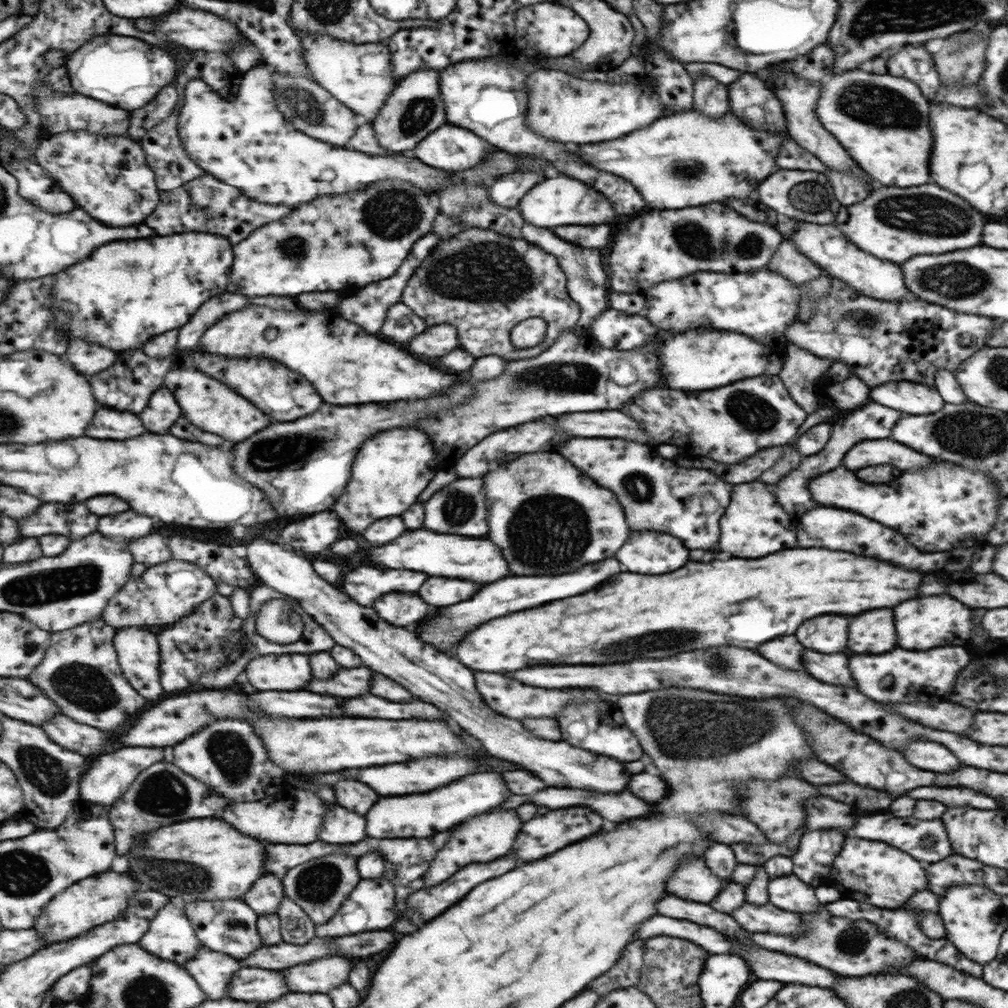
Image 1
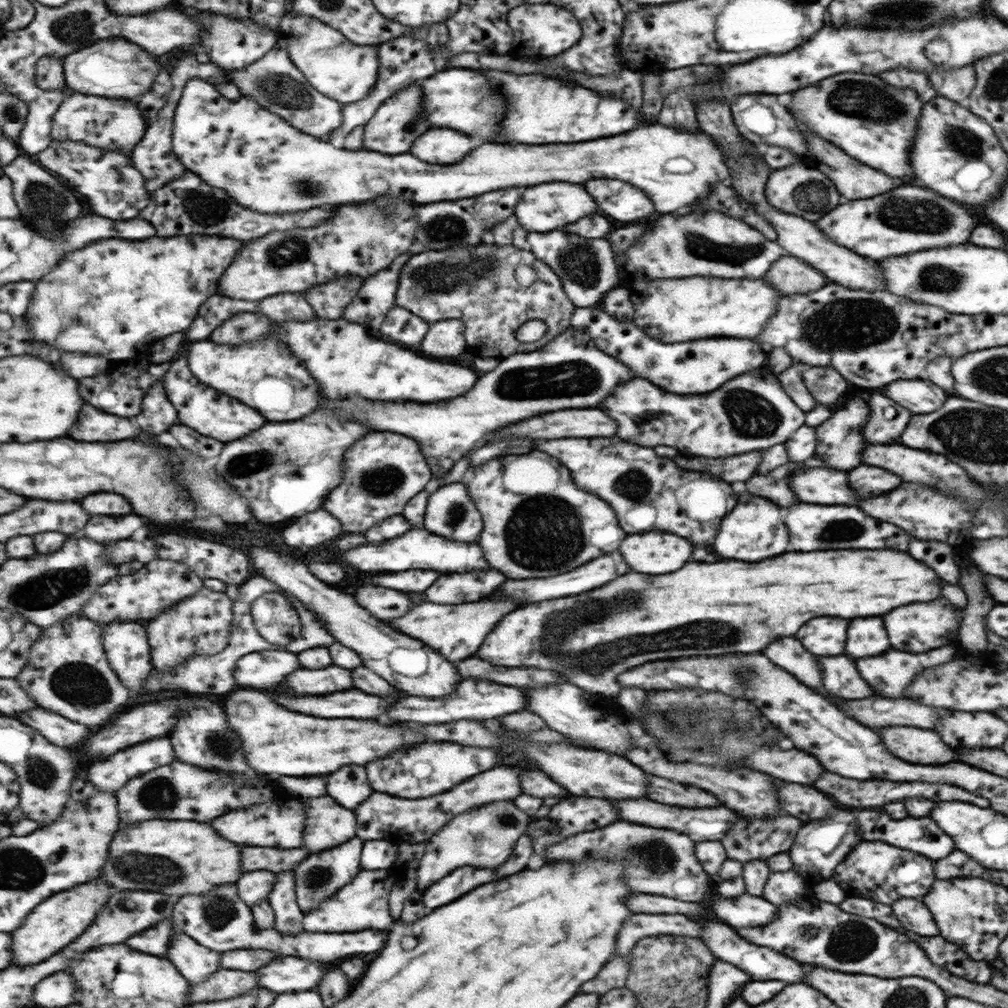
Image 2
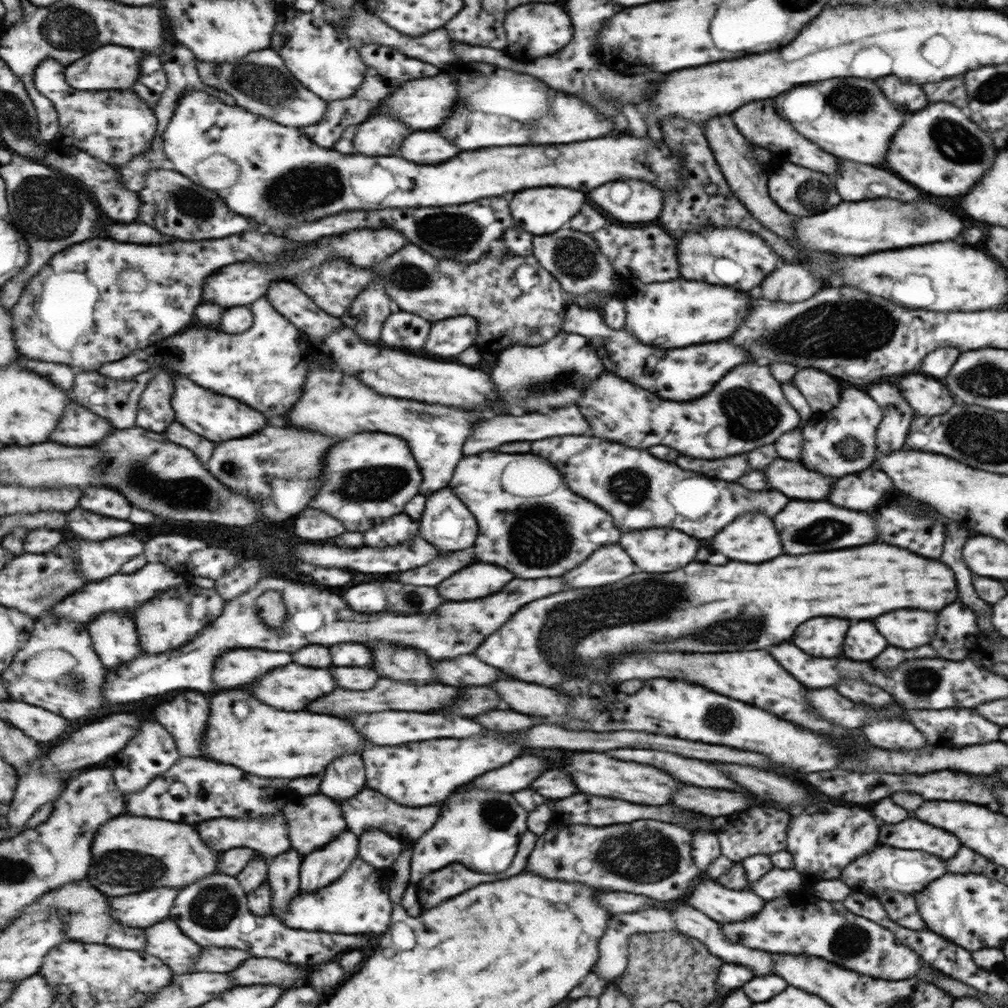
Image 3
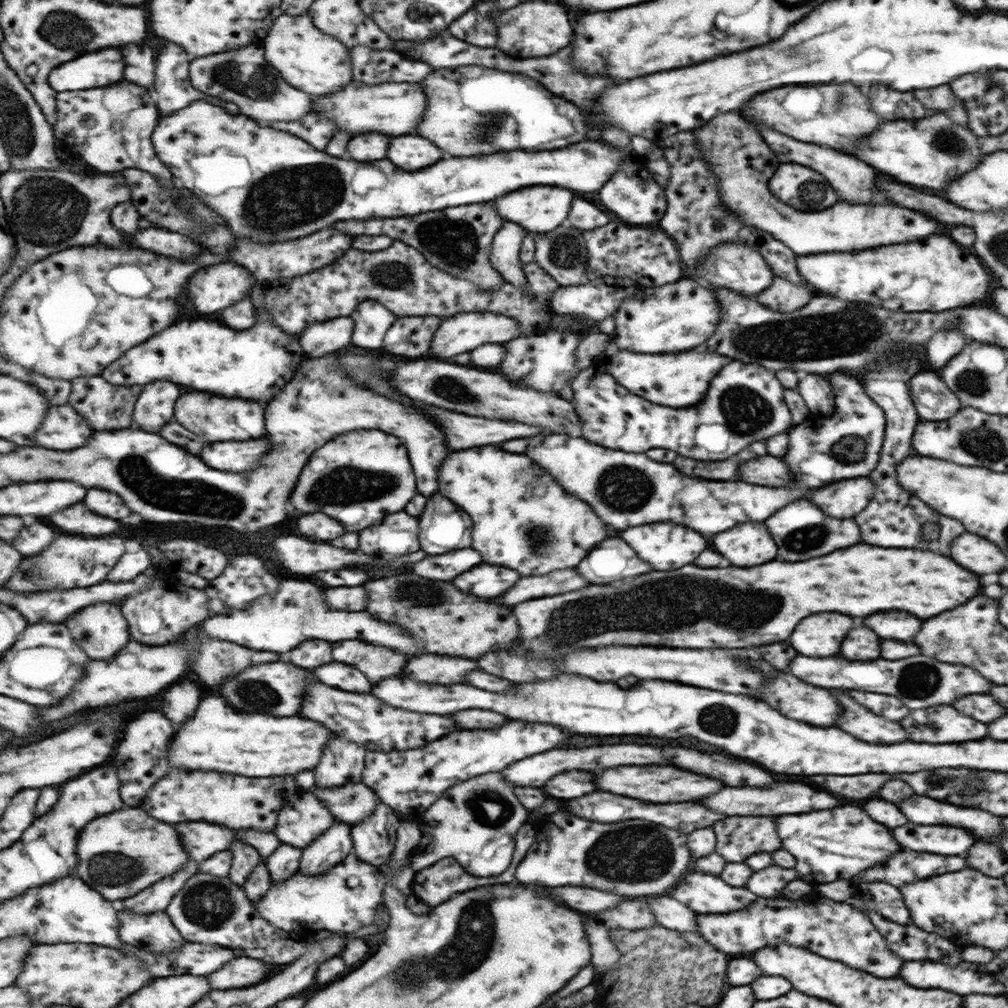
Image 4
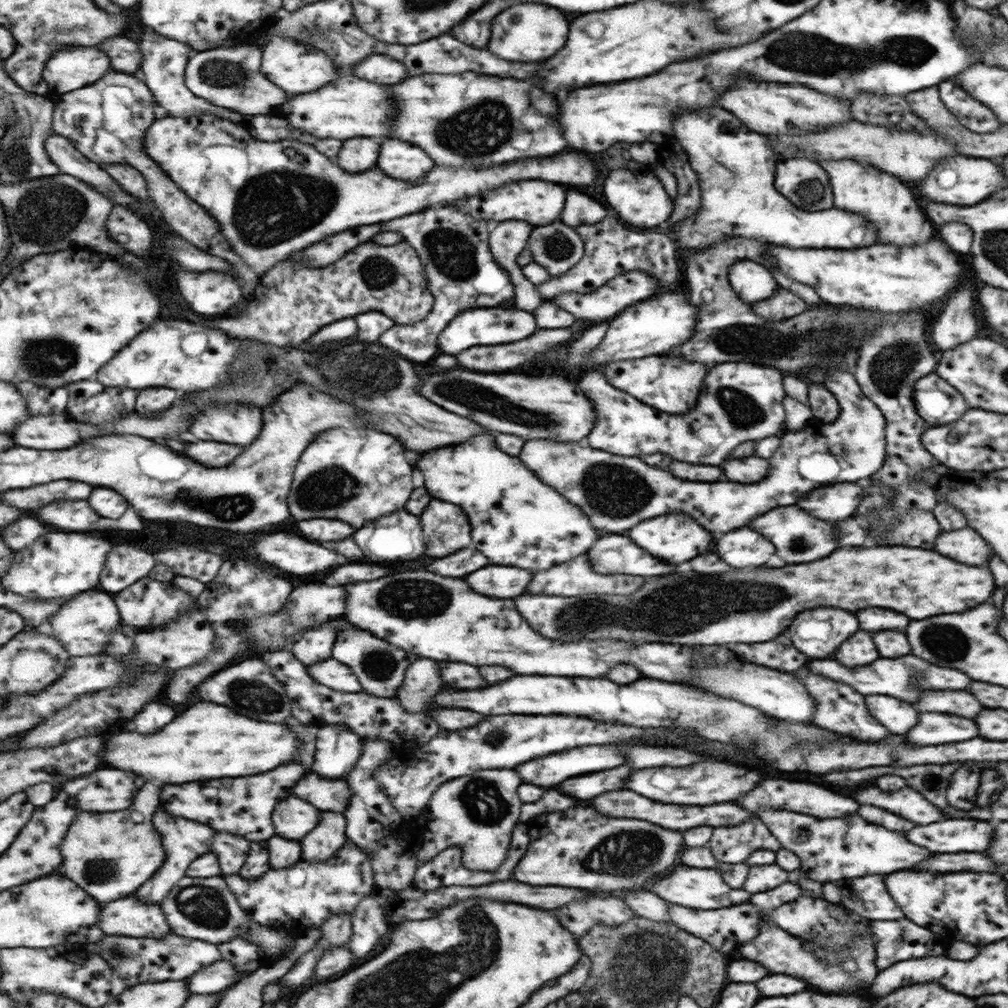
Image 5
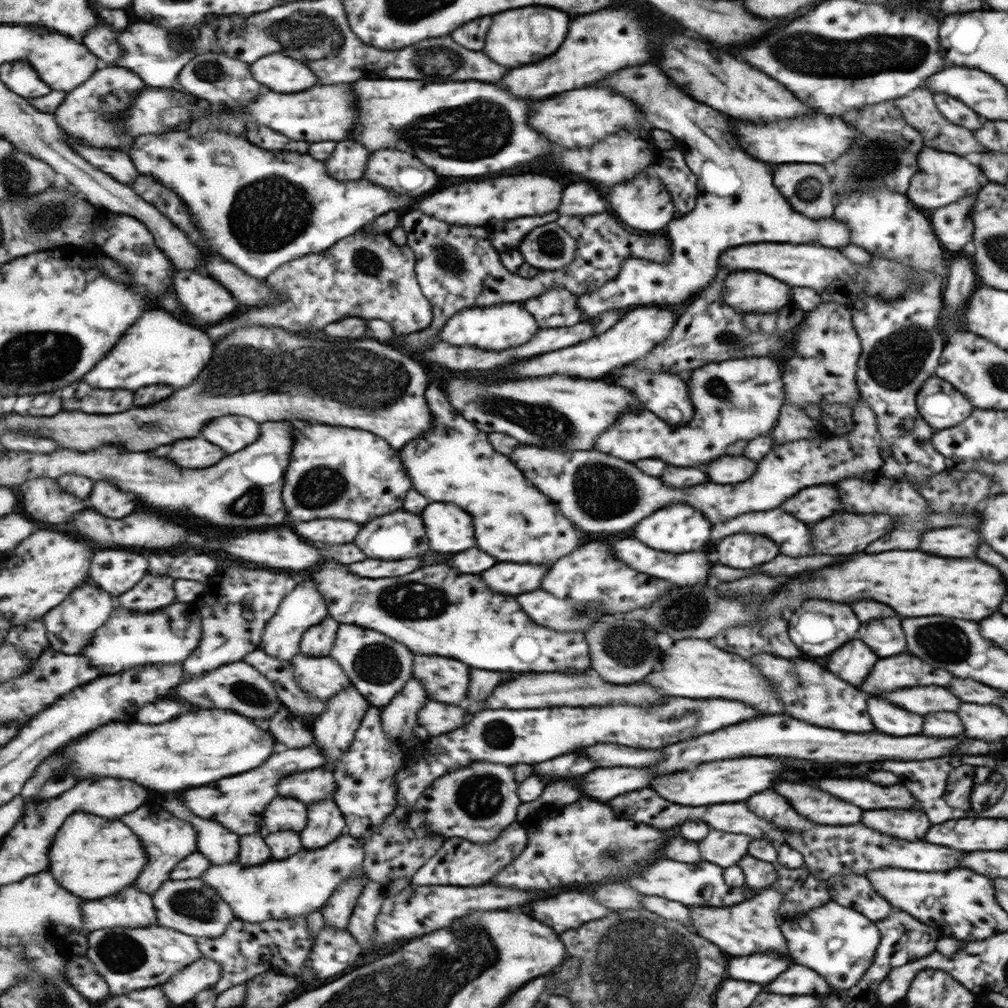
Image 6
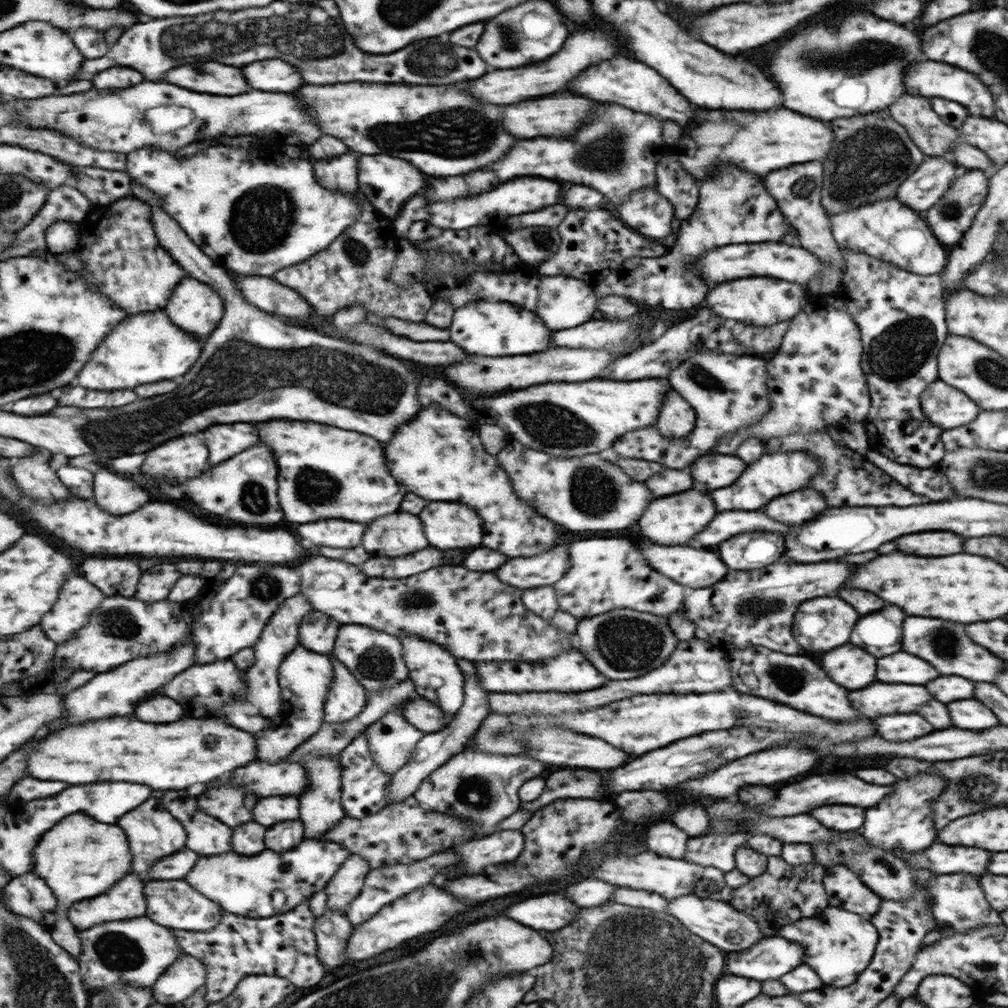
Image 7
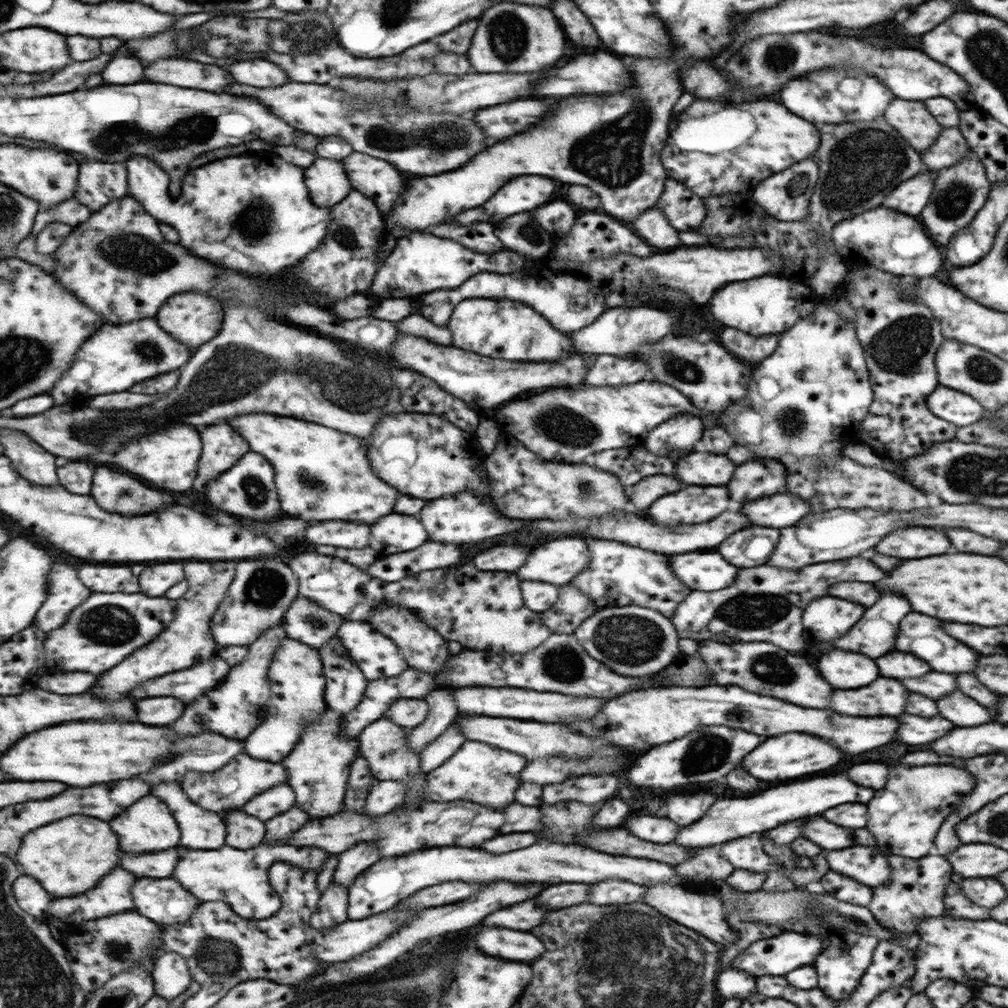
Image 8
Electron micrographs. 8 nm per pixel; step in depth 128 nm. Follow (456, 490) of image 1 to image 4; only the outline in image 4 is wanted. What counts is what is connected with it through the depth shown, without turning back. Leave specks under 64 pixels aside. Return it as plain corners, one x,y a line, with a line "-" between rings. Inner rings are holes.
439,493
426,498
425,510
418,516
419,522
419,546
427,554
443,554
457,548
469,548
471,546
471,519
459,506
449,502
445,496
-
441,514
449,514
449,524
453,528
439,530
-
457,518
457,520
455,520
-
445,532
455,532
453,536

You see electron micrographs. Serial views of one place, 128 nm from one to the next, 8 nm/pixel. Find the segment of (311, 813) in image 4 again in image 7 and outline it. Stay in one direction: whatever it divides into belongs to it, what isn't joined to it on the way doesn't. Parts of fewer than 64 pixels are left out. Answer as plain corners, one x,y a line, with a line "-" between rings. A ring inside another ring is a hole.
279,795
262,797
259,800
259,808
255,808
255,820
263,826
275,826
279,822
287,820
298,820
301,817
299,812
299,798
293,795

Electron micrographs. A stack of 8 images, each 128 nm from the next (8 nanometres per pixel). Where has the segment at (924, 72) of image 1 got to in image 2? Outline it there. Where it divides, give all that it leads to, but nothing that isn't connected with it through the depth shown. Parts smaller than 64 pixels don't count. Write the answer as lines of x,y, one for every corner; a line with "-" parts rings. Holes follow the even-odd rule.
897,66
897,68
885,70
885,72
877,75
883,82
889,83
891,86
915,90
919,100
923,103
935,97
935,89
929,83
929,78
927,78
928,74
923,73
923,71
913,72
913,70
907,70
903,66

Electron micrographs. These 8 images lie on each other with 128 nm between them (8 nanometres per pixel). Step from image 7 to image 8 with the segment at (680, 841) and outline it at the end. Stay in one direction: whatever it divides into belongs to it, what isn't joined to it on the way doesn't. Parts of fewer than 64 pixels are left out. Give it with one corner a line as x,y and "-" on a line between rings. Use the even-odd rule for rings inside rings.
639,816
627,822
627,828
633,836
639,836
645,842
653,844
673,844
679,834
679,828
667,818
655,816

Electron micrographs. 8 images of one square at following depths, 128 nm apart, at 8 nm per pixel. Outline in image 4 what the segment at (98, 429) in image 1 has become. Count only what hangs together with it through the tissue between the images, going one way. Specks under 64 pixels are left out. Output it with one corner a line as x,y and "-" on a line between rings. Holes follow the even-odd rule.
55,406
55,410
51,410
51,418
47,418
47,426
39,432
37,444
51,450
75,450
83,448
93,434
93,425
81,418
73,406

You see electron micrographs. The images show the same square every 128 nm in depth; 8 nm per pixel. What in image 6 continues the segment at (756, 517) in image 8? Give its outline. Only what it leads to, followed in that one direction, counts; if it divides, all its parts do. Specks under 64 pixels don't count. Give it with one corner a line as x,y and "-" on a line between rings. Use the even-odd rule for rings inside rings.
815,485
807,487
807,490
799,490
791,500
783,501
779,509
799,514
803,522
819,522
842,511
837,489
832,485

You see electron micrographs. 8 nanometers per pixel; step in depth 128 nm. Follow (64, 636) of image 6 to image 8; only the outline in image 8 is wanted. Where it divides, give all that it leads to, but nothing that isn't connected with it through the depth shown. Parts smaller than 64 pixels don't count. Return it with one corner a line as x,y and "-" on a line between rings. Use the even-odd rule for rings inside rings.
67,564
55,566
49,574
49,598
37,612
33,624
50,634
61,628
69,614
91,598
91,594
93,591
79,580
75,568

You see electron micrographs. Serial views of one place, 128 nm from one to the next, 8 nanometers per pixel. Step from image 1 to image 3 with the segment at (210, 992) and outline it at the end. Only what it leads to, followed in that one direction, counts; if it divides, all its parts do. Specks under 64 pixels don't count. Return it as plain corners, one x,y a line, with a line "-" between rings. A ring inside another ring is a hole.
165,918
163,922
157,922
157,924
143,929
145,929
145,933
147,933
148,946
145,948
145,951
163,959
163,962
166,962
167,965
174,970
175,975
192,973
191,970
193,970
193,966
197,964
197,960
199,960
199,956
201,956
202,946
189,938
189,936
182,931
182,927
180,927
178,923
173,922
171,918

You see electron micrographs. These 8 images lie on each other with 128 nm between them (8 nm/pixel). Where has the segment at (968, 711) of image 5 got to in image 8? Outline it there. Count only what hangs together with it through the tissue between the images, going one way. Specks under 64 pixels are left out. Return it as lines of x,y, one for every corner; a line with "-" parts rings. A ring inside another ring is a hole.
879,678
875,686
865,686
863,690
835,690
835,712
847,716
897,716
907,704
909,692
897,680

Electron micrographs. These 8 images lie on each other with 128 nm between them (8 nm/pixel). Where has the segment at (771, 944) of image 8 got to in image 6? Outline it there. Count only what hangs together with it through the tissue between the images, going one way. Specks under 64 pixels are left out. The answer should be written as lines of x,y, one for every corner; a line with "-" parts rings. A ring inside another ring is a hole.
749,954
731,957
731,979
755,984
771,982
787,968
787,960
775,954

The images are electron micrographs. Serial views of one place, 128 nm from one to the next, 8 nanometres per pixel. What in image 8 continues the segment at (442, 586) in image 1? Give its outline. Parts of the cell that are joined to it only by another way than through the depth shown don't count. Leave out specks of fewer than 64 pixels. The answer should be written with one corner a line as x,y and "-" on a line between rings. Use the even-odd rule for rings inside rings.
577,538
551,540
535,548
527,562
515,570
515,576
533,582
549,582
556,586
569,583
570,580
587,566
587,548

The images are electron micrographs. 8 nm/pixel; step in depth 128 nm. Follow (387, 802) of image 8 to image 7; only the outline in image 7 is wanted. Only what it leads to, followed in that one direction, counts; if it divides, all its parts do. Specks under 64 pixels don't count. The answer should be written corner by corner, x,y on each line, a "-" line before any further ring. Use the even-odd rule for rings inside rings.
454,658
457,660
457,666
461,668
463,676
465,676
465,684
463,684
463,706
449,718
446,726
440,731
435,733
425,733
424,736
415,744
414,750
407,756
405,766
399,767
396,772
391,775
390,784
388,787
391,802
399,802
405,800
409,795
412,795
417,790
418,785
423,781
431,772
439,768
451,756
461,753
462,746
468,740
469,734
473,734
473,730
479,726
479,722
483,720
483,716
489,714
489,706
487,706
487,698
489,692
479,684
477,676
475,676
475,668
471,662
463,660
463,658

